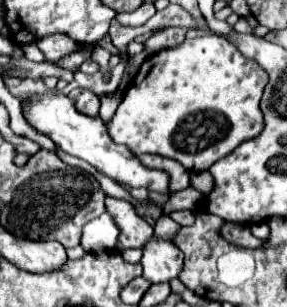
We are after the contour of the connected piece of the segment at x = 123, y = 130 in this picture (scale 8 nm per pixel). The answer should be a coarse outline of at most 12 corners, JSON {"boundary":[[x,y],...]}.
{"boundary":[[217,34],[147,58],[105,124],[203,172],[261,134],[267,72]]}

